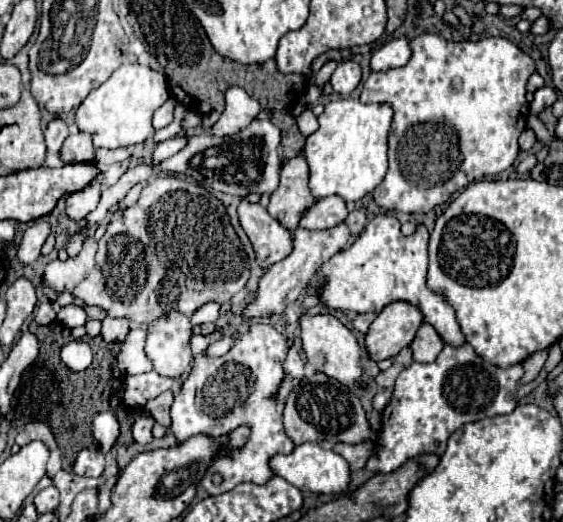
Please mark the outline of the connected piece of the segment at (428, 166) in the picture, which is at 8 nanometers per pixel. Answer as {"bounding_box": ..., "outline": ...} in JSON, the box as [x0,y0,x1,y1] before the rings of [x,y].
{"bounding_box":[361,34,535,214],"outline":[[[419,34],[413,40],[409,40],[411,46],[411,58],[405,66],[401,68],[393,68],[393,70],[381,70],[381,72],[371,72],[367,82],[363,84],[363,92],[361,92],[361,102],[385,102],[395,110],[393,116],[393,124],[391,124],[391,132],[389,132],[389,170],[385,180],[373,190],[373,198],[375,202],[389,210],[389,212],[409,212],[409,214],[423,214],[433,210],[435,206],[443,206],[445,202],[449,202],[449,198],[467,188],[471,182],[475,180],[483,180],[485,176],[497,176],[499,172],[511,168],[511,164],[515,162],[517,154],[519,154],[519,134],[525,130],[527,126],[527,116],[529,116],[529,102],[525,98],[525,86],[529,76],[535,72],[535,62],[523,52],[519,50],[515,44],[511,44],[505,38],[485,38],[485,40],[477,40],[477,42],[447,42],[437,34]]]}

